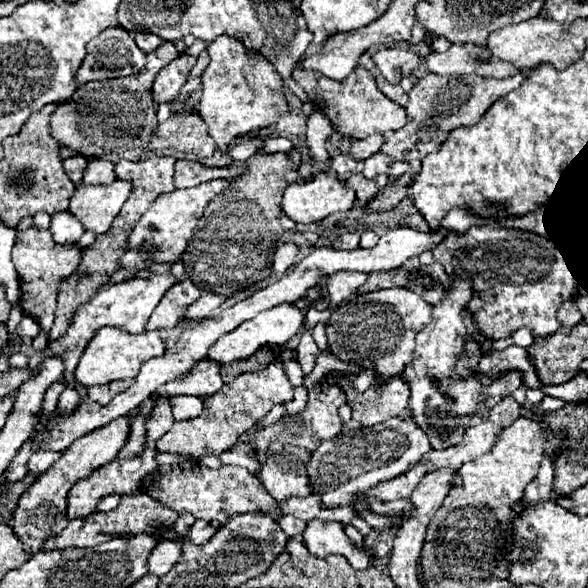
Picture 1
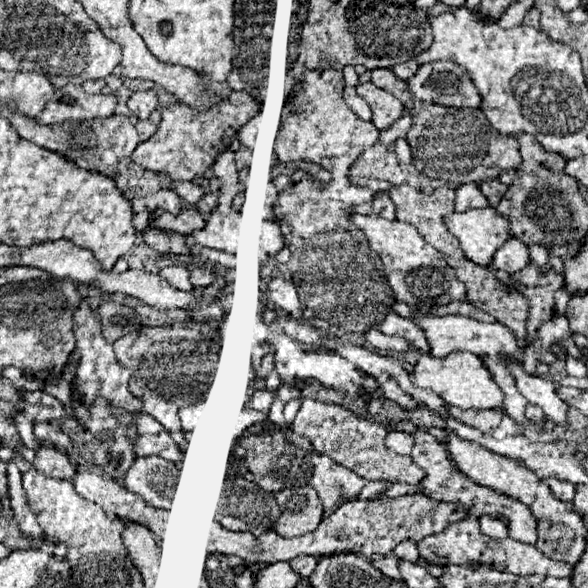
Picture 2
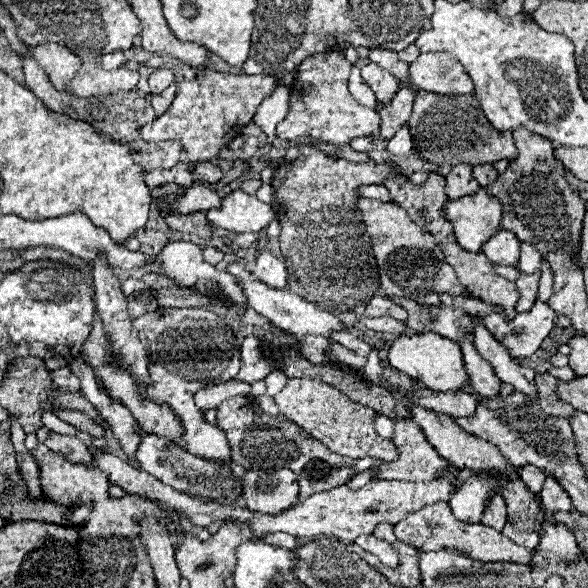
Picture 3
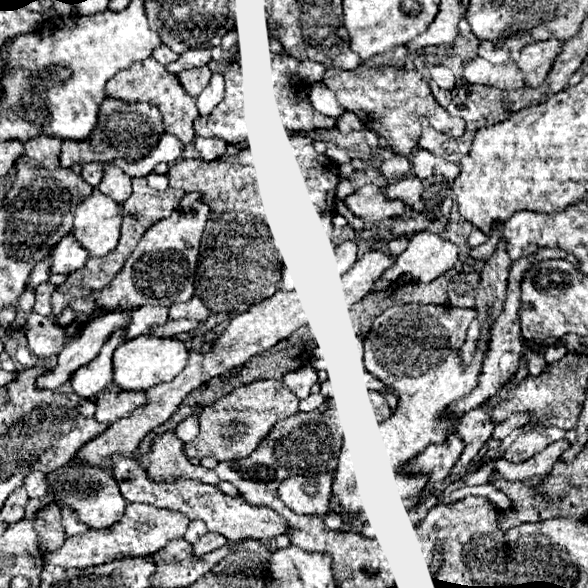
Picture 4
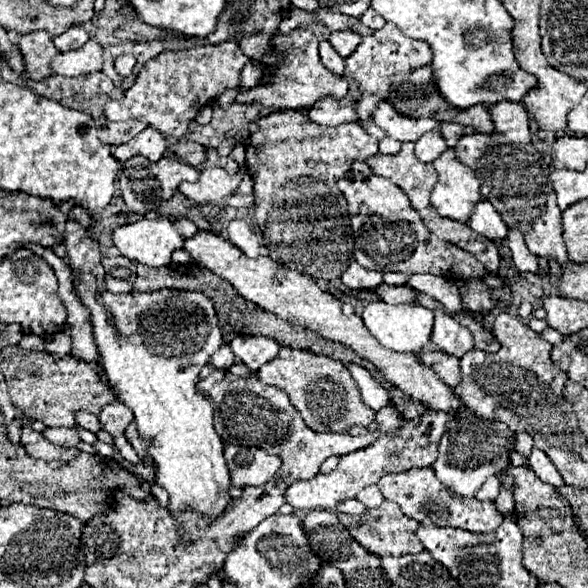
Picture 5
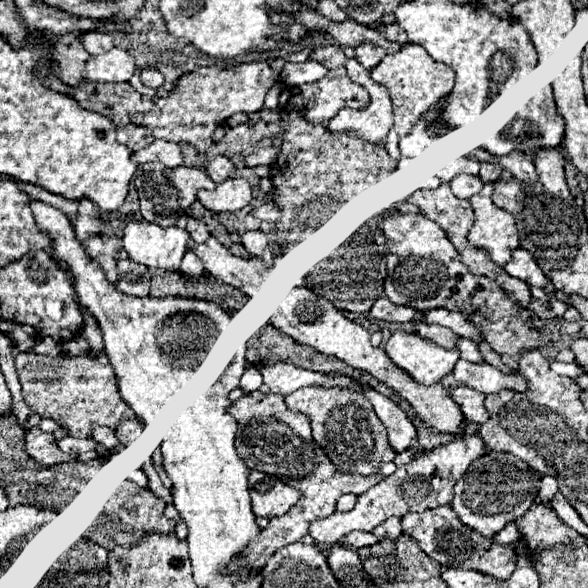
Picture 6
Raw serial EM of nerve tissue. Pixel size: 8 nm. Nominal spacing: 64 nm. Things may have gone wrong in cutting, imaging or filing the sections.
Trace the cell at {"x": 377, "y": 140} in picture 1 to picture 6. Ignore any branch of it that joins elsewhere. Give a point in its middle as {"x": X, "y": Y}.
{"x": 220, "y": 167}

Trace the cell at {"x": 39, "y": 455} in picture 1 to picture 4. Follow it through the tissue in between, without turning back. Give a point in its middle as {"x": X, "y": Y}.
{"x": 35, "y": 485}

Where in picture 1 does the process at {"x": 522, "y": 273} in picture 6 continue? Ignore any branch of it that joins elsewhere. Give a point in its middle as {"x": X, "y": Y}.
{"x": 64, "y": 230}

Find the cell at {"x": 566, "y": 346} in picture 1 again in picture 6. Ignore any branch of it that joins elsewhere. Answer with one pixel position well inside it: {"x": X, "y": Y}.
{"x": 82, "y": 392}

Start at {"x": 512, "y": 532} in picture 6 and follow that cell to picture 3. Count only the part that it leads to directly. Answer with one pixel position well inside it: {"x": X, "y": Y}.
{"x": 496, "y": 518}

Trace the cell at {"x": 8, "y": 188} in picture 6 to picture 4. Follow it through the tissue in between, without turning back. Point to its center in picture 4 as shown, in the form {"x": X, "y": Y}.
{"x": 583, "y": 232}

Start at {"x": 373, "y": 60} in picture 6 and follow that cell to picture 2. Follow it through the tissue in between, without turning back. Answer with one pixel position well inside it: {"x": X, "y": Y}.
{"x": 386, "y": 108}

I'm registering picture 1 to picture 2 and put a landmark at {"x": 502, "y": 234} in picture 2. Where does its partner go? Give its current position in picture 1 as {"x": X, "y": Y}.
{"x": 69, "y": 209}

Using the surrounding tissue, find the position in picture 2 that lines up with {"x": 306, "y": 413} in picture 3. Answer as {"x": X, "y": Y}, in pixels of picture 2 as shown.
{"x": 325, "y": 433}

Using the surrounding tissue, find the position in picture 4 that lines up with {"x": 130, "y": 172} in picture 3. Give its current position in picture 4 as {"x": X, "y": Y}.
{"x": 471, "y": 168}

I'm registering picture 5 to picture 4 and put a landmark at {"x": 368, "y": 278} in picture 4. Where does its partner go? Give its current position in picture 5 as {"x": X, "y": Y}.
{"x": 217, "y": 261}

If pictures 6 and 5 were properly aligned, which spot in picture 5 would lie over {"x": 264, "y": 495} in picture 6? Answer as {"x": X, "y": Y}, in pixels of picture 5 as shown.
{"x": 244, "y": 466}

